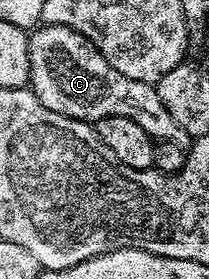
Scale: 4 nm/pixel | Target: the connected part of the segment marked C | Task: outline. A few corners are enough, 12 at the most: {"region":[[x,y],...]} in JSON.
{"region":[[65,25],[31,30],[30,88],[75,121],[152,125],[189,148],[155,84],[116,71]]}

